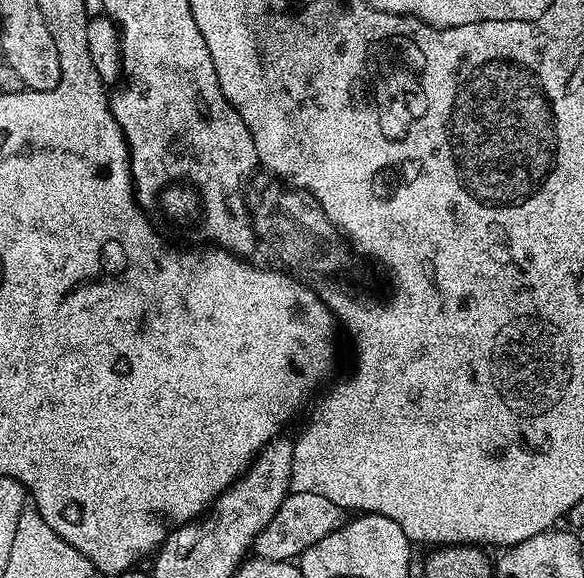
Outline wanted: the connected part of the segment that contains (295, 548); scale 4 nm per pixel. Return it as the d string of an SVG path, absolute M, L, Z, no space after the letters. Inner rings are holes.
M291 491L285 501L281 501L281 509L273 513L273 519L265 529L255 539L253 548L254 554L260 559L269 561L288 561L298 560L309 545L317 545L321 537L329 537L345 521L344 508L333 505L333 501L328 501L326 497L317 497L317 493L297 493Z

